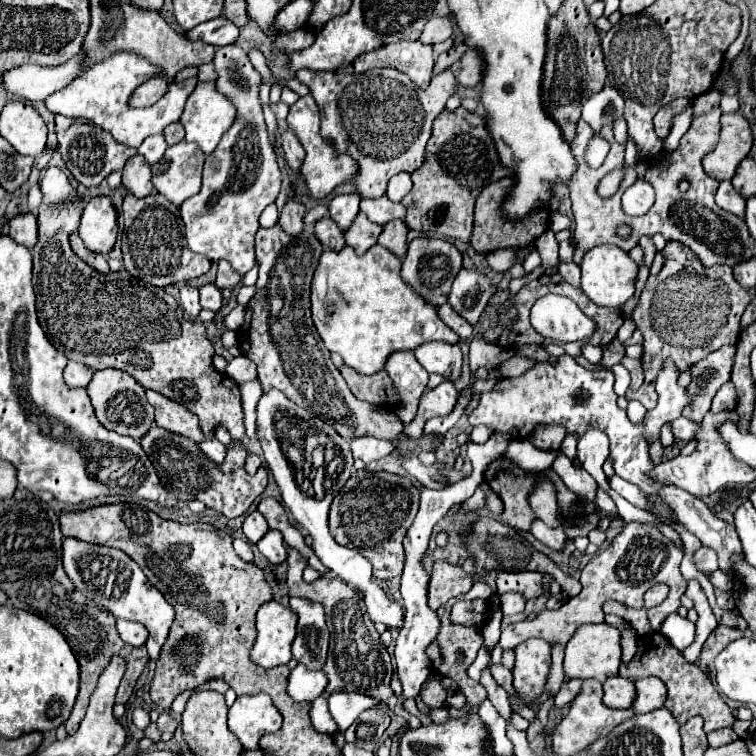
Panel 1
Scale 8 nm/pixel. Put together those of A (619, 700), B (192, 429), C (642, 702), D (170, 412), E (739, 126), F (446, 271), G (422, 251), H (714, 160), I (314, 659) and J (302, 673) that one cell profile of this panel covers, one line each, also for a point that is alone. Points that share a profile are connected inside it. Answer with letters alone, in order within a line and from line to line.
A
B D
C
E H
F G
I
J

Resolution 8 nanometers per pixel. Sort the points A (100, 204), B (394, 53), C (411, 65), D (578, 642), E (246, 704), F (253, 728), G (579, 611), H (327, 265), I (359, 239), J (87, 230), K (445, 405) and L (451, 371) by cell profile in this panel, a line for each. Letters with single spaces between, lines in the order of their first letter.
A J
B C
D
E F
G
H
I
K
L

